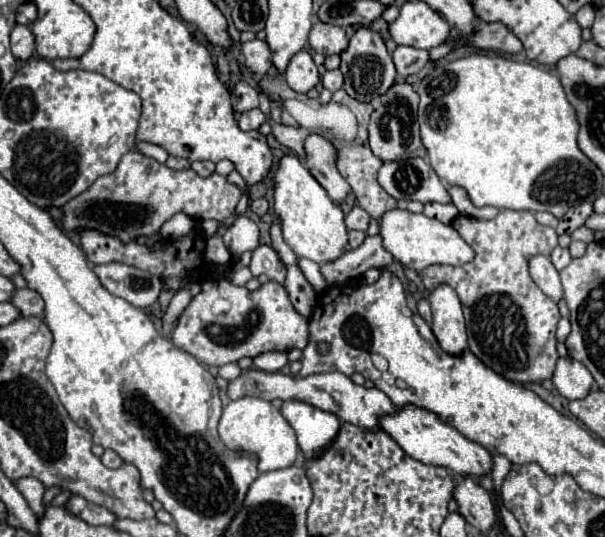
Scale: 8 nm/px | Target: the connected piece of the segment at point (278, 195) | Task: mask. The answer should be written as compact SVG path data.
M284 156L278 164L274 210L282 220L284 240L298 258L310 258L312 262L324 264L346 252L348 230L344 224L344 212L336 202L330 200L326 190L314 180L314 176L300 164L296 156Z

